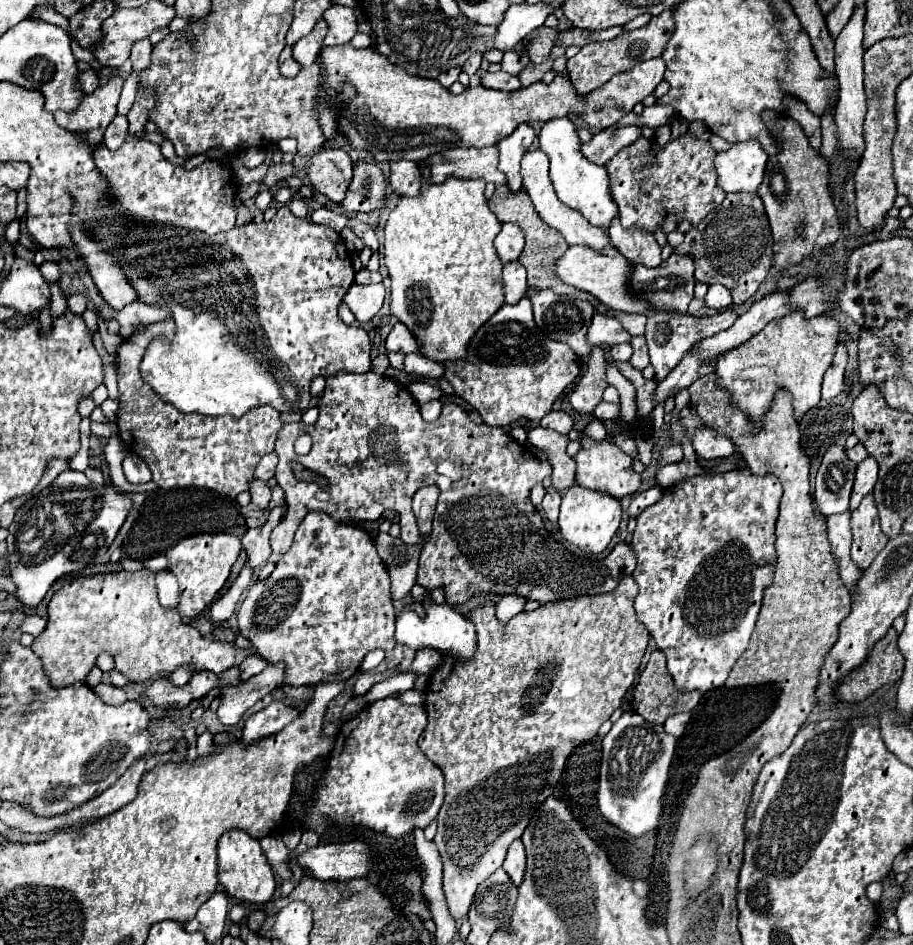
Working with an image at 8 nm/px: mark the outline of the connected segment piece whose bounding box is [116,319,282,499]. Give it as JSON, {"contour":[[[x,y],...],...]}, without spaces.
{"contour":[[[170,319],[150,325],[142,335],[126,341],[116,353],[116,373],[118,373],[118,435],[126,443],[128,451],[140,455],[150,465],[154,483],[162,489],[178,487],[204,487],[218,491],[226,497],[238,497],[238,493],[248,491],[250,479],[254,479],[254,469],[258,461],[274,451],[276,435],[282,427],[280,413],[274,407],[256,407],[244,419],[212,419],[198,413],[180,413],[176,407],[162,403],[154,395],[152,387],[142,383],[138,373],[138,363],[146,343],[152,335],[174,335],[174,323]]]}

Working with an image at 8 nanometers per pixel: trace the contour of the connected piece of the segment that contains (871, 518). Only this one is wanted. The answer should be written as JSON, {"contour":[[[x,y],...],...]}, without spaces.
{"contour":[[[868,493],[862,499],[860,507],[852,511],[850,529],[852,529],[850,555],[858,567],[866,569],[888,543],[888,537],[880,531],[878,509],[876,509],[872,493]]]}

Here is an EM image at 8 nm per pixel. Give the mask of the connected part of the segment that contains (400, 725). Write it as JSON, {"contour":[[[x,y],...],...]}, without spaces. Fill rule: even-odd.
{"contour":[[[392,695],[372,703],[370,707],[364,707],[356,717],[342,723],[330,755],[328,771],[322,779],[322,785],[316,793],[316,803],[310,807],[304,827],[322,833],[328,821],[334,821],[338,825],[362,825],[378,833],[388,833],[390,837],[402,837],[414,827],[424,829],[438,815],[444,801],[444,773],[424,757],[416,743],[426,729],[426,723],[424,707],[398,703]]]}

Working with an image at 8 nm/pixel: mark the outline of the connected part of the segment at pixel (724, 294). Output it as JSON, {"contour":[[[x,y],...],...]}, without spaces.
{"contour":[[[710,285],[704,303],[706,303],[706,307],[712,307],[712,309],[722,311],[722,309],[726,309],[726,307],[732,305],[732,295],[730,295],[730,291],[728,291],[726,287],[722,287],[722,285]]]}

